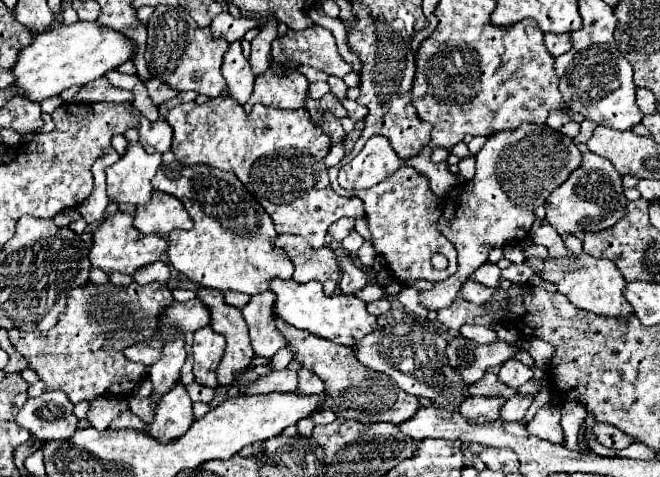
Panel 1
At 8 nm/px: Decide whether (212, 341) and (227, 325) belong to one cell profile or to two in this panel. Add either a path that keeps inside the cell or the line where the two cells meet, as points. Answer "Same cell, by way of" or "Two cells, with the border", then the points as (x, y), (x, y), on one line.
Two cells, with the border (210, 325), (215, 332), (226, 336), (225, 355), (216, 371), (218, 386)

